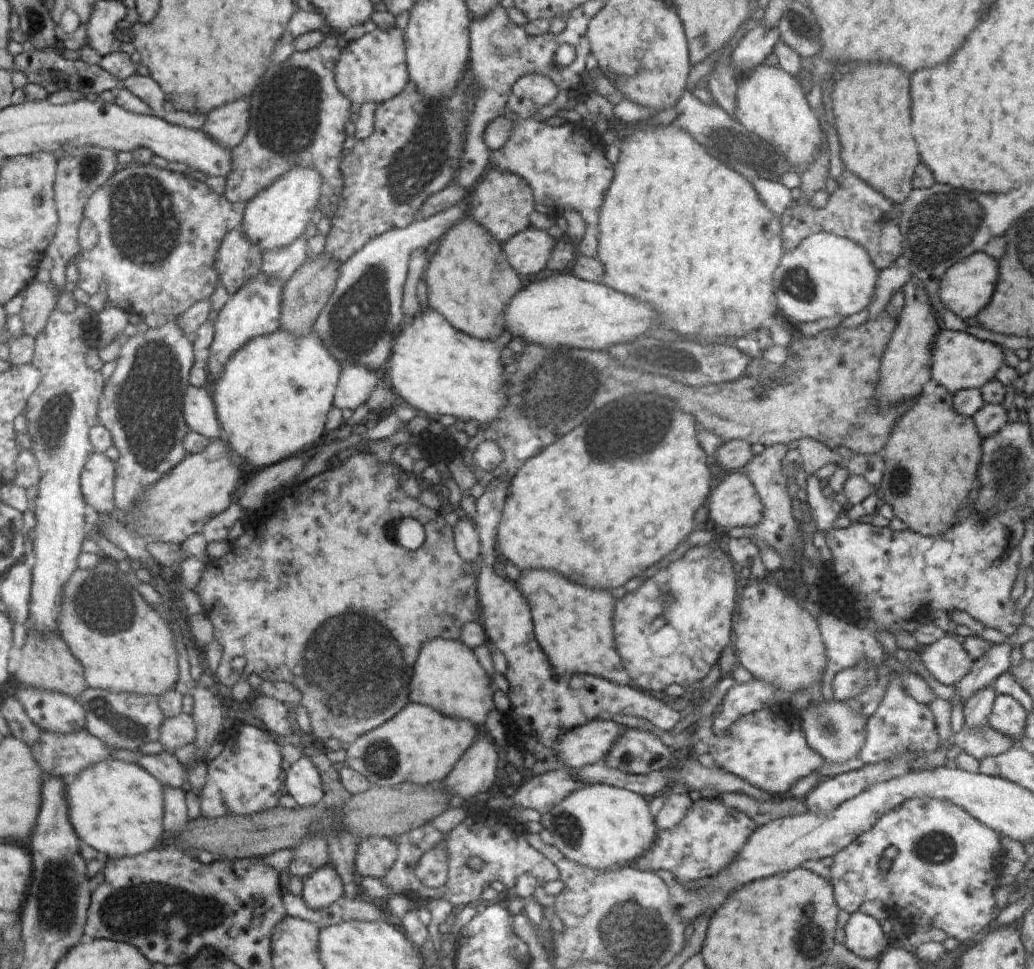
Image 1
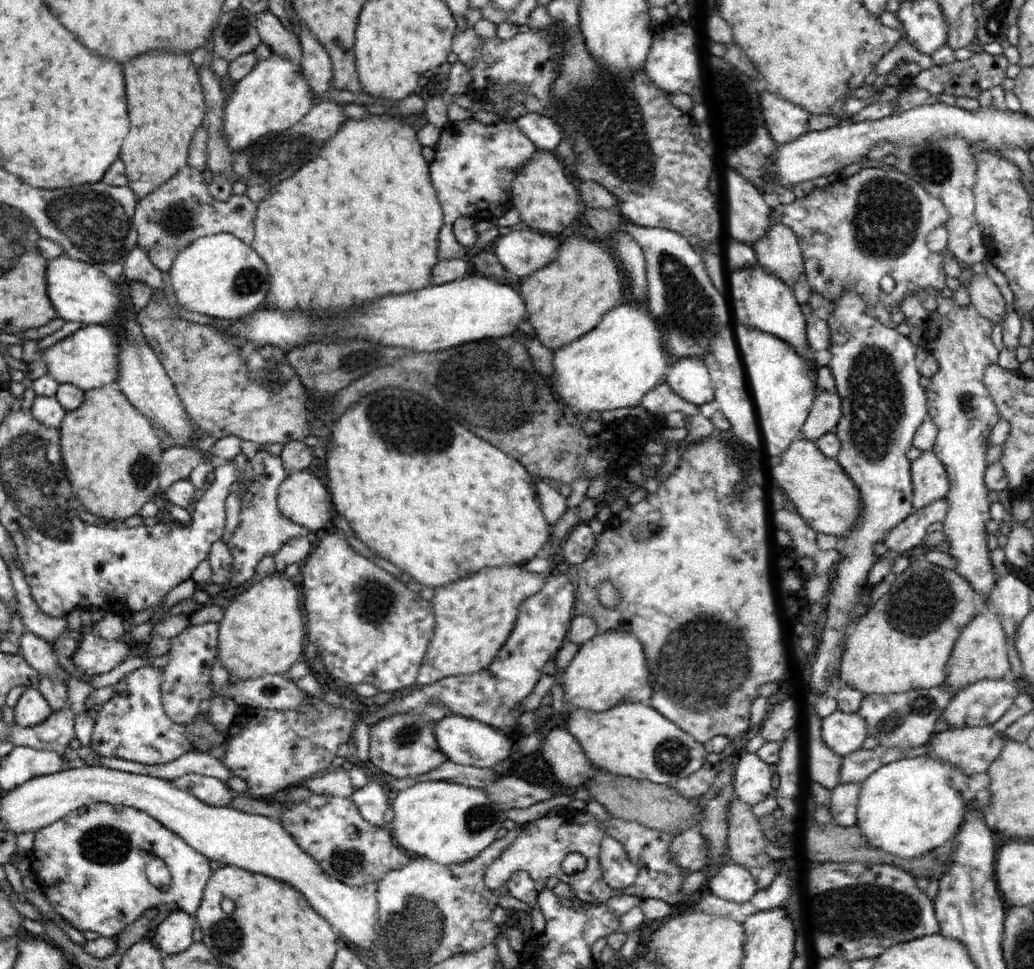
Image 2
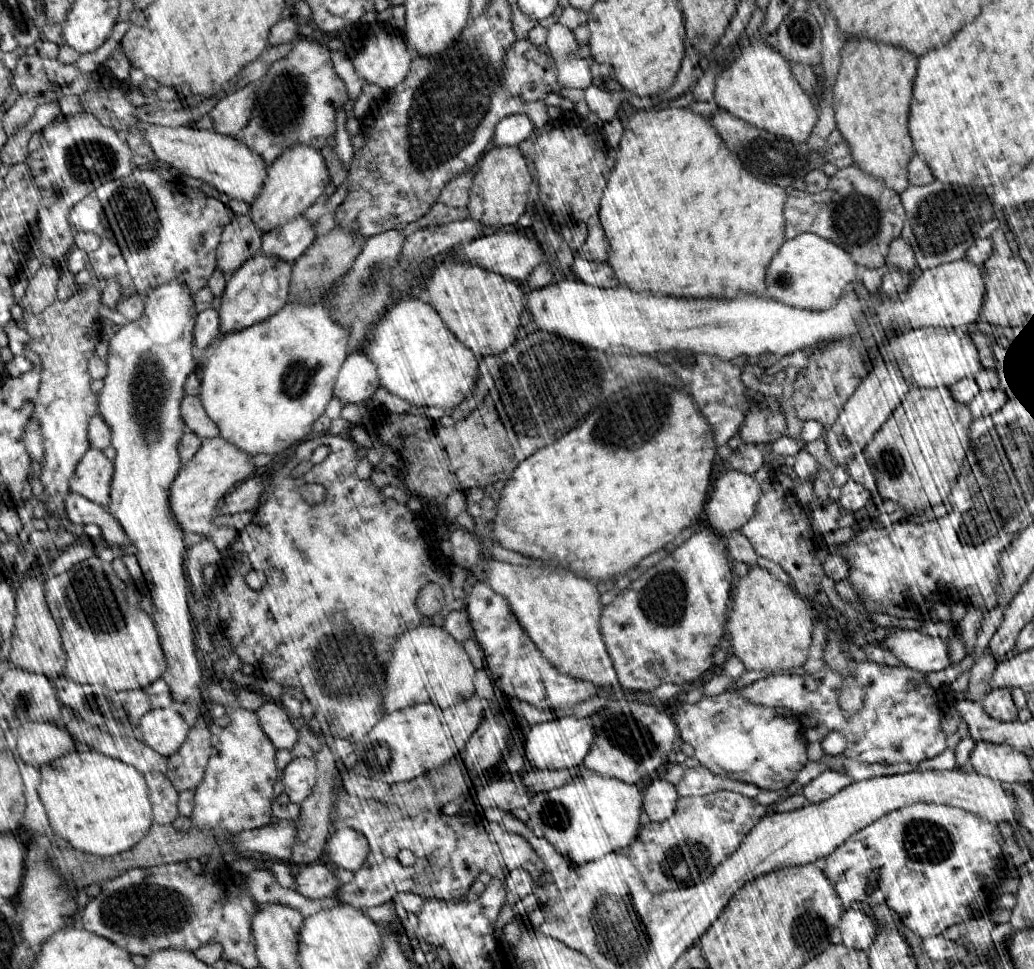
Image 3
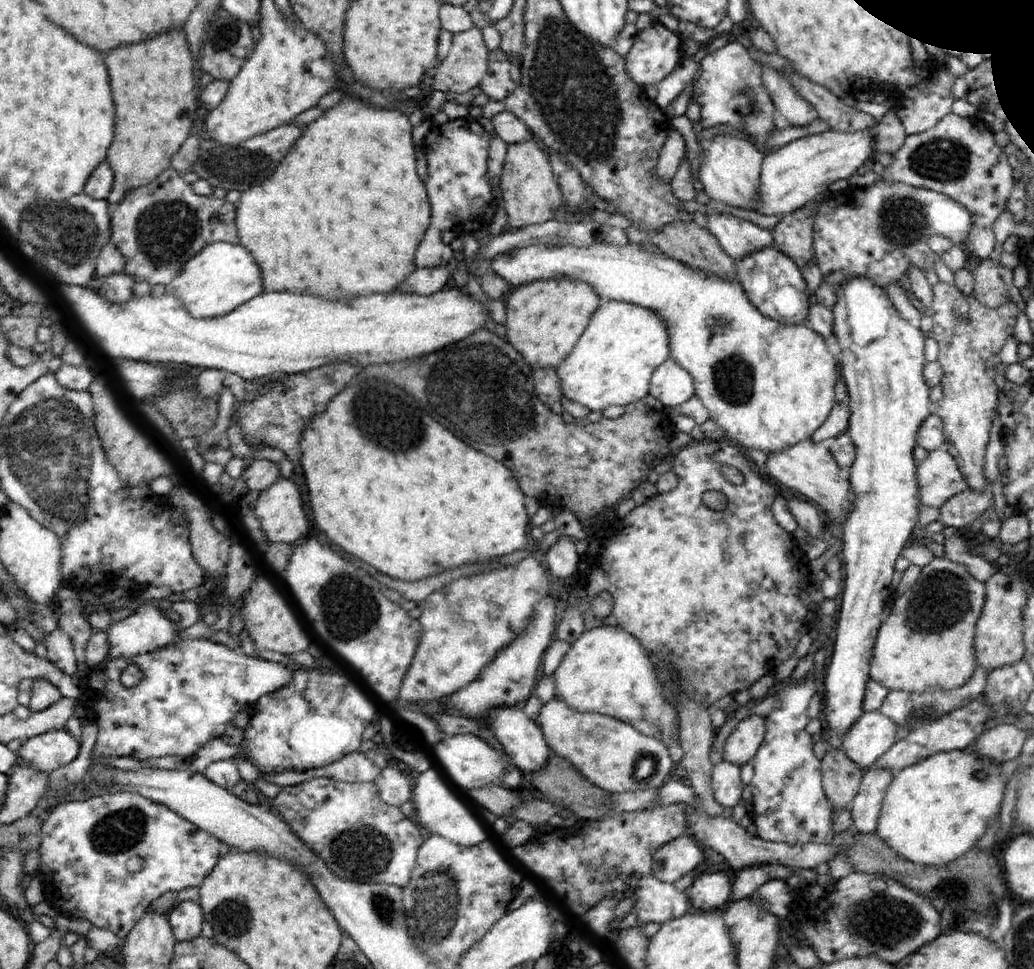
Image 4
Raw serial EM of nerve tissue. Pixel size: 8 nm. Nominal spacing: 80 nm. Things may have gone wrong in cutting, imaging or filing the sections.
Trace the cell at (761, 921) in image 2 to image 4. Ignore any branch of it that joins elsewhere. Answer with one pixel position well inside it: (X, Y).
(755, 932)

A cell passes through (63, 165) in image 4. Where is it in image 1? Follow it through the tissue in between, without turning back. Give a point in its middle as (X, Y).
(994, 119)

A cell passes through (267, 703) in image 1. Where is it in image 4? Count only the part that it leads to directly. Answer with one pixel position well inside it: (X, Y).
(741, 744)

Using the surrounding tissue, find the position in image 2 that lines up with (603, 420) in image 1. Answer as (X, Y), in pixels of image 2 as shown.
(436, 420)

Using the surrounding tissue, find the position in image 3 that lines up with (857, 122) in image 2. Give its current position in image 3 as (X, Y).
(161, 121)

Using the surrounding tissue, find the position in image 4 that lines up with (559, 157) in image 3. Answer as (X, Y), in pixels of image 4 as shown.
(471, 160)

